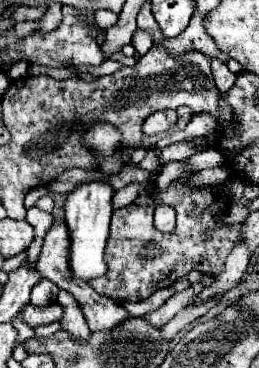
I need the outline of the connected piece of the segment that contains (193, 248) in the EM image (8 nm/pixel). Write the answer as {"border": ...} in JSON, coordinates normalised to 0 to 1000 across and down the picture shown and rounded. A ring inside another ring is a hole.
{"border":[[[664,495],[641,522],[595,522],[595,533],[602,549],[579,560],[502,554],[486,565],[440,571],[425,609],[425,647],[402,685],[402,701],[417,712],[417,739],[394,755],[347,761],[347,777],[378,799],[417,810],[479,810],[494,821],[533,821],[595,799],[610,783],[664,777],[672,761],[718,750],[734,734],[834,750],[865,728],[865,707],[896,674],[880,668],[880,658],[911,658],[927,636],[919,636],[919,614],[849,614],[849,587],[880,565],[873,527],[849,527],[849,505],[726,516]],[[618,549],[680,571],[672,636],[610,630],[587,609],[595,565]],[[579,652],[625,668],[625,690],[602,701],[541,701],[533,679]]]}

